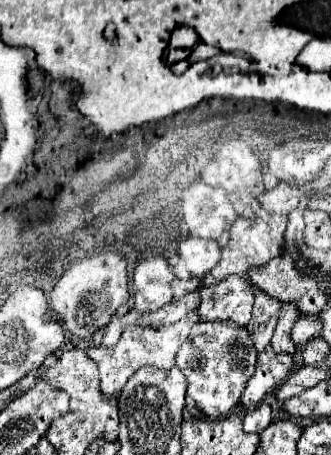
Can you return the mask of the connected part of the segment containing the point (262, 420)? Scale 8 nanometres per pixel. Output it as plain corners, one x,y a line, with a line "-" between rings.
262,404
262,406
246,412
242,426
244,426
246,434
260,434
268,428
270,422
272,422
272,410
268,404

